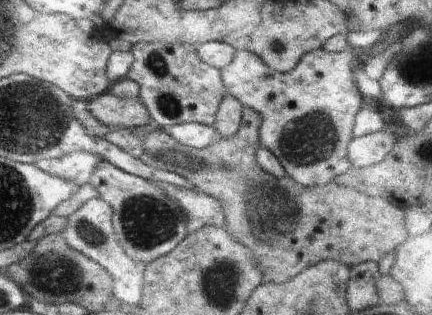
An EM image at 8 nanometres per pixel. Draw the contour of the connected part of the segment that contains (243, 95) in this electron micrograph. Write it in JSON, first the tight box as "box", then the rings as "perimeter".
{"box":[220,46,362,186],"perimeter":[[[352,46],[342,52],[309,52],[288,74],[276,74],[252,52],[242,51],[220,70],[222,82],[244,106],[262,114],[260,144],[270,148],[286,174],[302,186],[326,186],[350,170],[346,146],[352,138],[354,118],[362,108],[362,96],[352,72],[358,64]]]}

